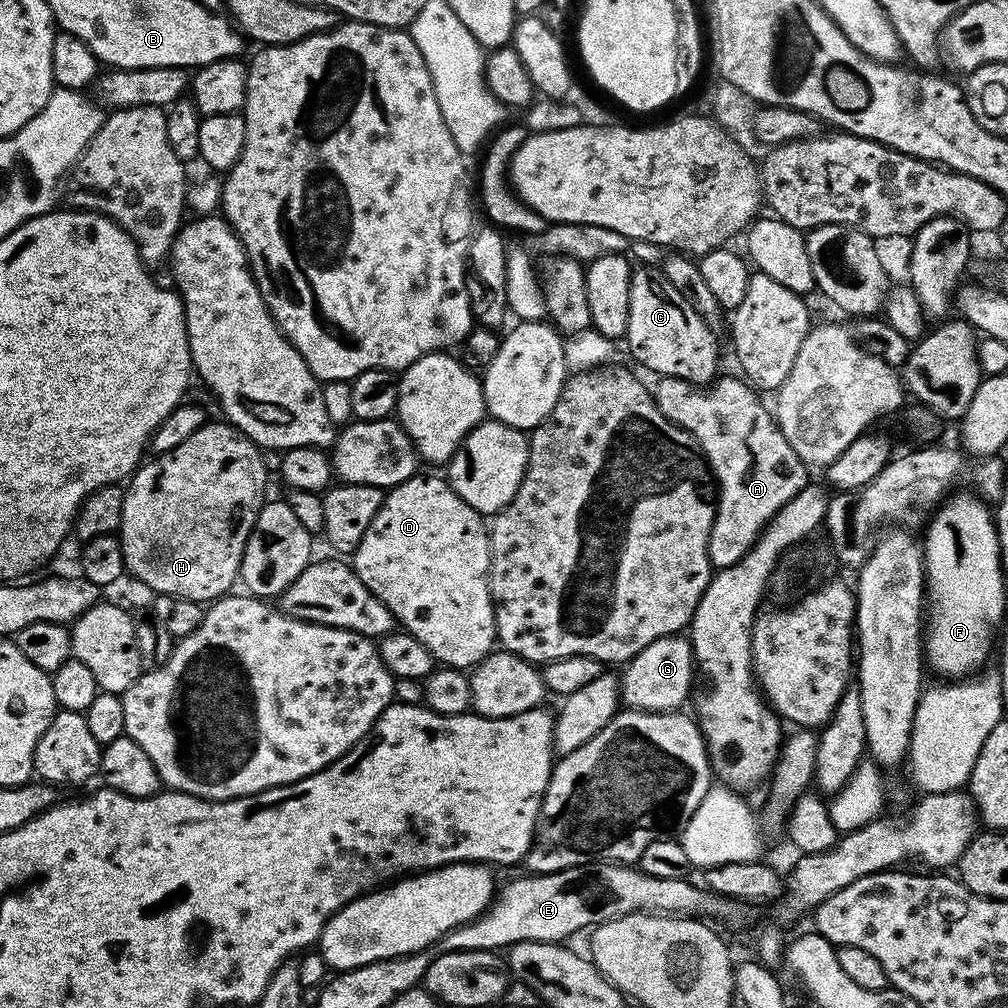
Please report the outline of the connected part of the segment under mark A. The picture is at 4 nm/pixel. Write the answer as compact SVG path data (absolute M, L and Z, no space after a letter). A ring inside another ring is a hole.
M661 376L655 381L656 388L654 384L658 410L693 436L718 485L716 517L708 543L710 562L716 570L739 562L774 514L810 483L809 465L794 454L794 446L786 442L769 405L767 408L759 400L757 389L743 379L723 376L709 388L673 376Z

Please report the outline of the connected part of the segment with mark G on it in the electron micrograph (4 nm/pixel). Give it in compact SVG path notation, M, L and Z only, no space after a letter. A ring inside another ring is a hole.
M677 634L658 638L646 646L634 659L627 661L628 669L620 676L620 698L623 707L637 712L671 712L693 691L694 657L692 642L687 635Z

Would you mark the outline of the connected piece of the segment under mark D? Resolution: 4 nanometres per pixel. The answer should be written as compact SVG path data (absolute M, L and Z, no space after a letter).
M417 474L410 477L406 482L387 489L384 501L382 502L382 510L378 510L378 514L374 514L374 522L370 522L370 530L366 530L366 534L362 534L362 542L358 542L358 550L353 552L350 557L350 563L356 569L358 578L362 578L362 582L366 587L388 607L390 614L394 614L397 625L403 631L409 632L414 638L418 638L418 642L422 642L422 646L426 646L426 650L430 650L433 661L449 668L471 669L483 656L493 651L494 645L497 643L494 606L492 605L492 595L488 585L488 571L490 570L489 531L490 528L486 523L485 517L481 513L475 512L454 491L447 479L440 477L439 480L436 476Z

